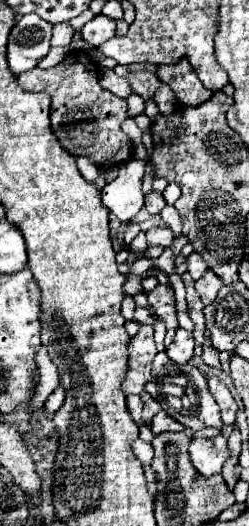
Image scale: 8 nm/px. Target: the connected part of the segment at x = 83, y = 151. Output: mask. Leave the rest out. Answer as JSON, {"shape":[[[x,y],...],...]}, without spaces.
{"shape":[[[70,52],[58,66],[42,70],[42,68],[32,68],[30,72],[20,74],[18,78],[40,78],[40,84],[48,84],[46,92],[52,98],[52,108],[50,108],[50,120],[52,120],[52,130],[56,134],[56,138],[60,140],[60,144],[72,154],[72,156],[86,156],[92,162],[96,162],[102,168],[116,168],[124,162],[128,162],[132,158],[132,144],[130,138],[120,130],[120,124],[126,120],[126,100],[114,96],[112,92],[104,90],[98,84],[98,68],[96,64],[88,58],[88,54],[84,52]]]}

